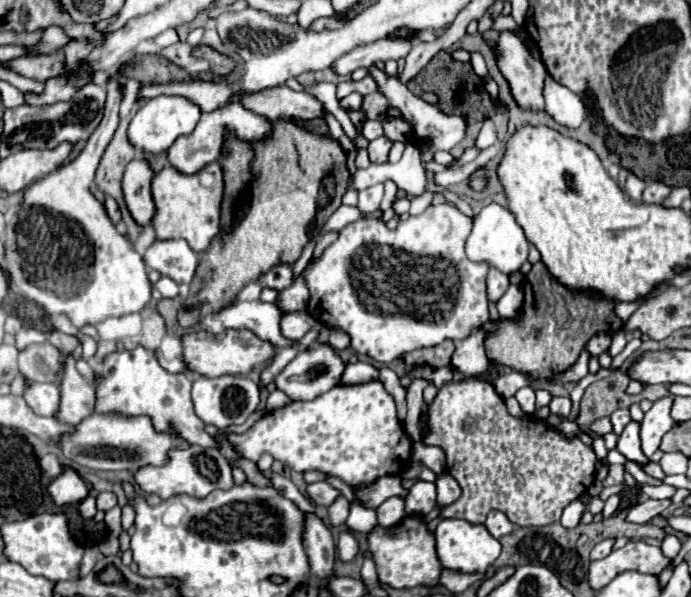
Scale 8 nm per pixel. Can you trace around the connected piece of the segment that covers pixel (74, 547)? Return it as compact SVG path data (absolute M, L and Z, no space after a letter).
M37 514L21 522L7 522L1 526L1 534L5 540L5 556L13 562L19 562L29 574L45 576L49 580L75 580L79 562L83 558L83 548L73 542L67 516L59 514Z

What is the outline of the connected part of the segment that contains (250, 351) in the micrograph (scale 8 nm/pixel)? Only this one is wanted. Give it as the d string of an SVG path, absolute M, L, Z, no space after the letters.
M225 330L221 336L207 334L207 332L195 332L183 336L183 348L185 348L185 362L189 370L215 378L223 374L249 374L257 364L267 364L275 356L273 344L267 340L257 338L249 330Z

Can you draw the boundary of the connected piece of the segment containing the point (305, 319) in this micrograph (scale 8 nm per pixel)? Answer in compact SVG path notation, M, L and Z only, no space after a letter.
M307 310L301 312L289 312L281 318L281 334L287 340L301 340L305 336L305 332L315 324L317 320L313 320L313 316L309 316Z

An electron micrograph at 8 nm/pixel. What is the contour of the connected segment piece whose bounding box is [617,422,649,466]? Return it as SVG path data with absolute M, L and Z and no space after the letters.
M631 422L623 434L619 436L617 442L617 452L621 456L625 456L629 462L635 462L639 466L645 466L649 462L649 458L641 452L641 442L639 442L639 424Z

